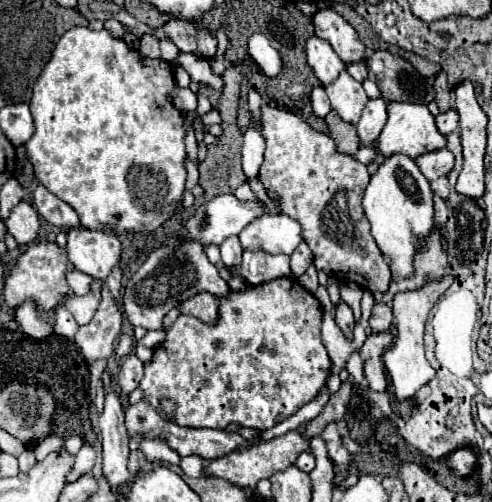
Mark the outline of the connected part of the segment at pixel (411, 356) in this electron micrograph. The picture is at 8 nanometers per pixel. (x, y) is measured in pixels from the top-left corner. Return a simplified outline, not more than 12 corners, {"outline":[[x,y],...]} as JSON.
{"outline":[[451,277],[393,299],[383,361],[397,401],[435,377],[423,351],[431,307]]}

